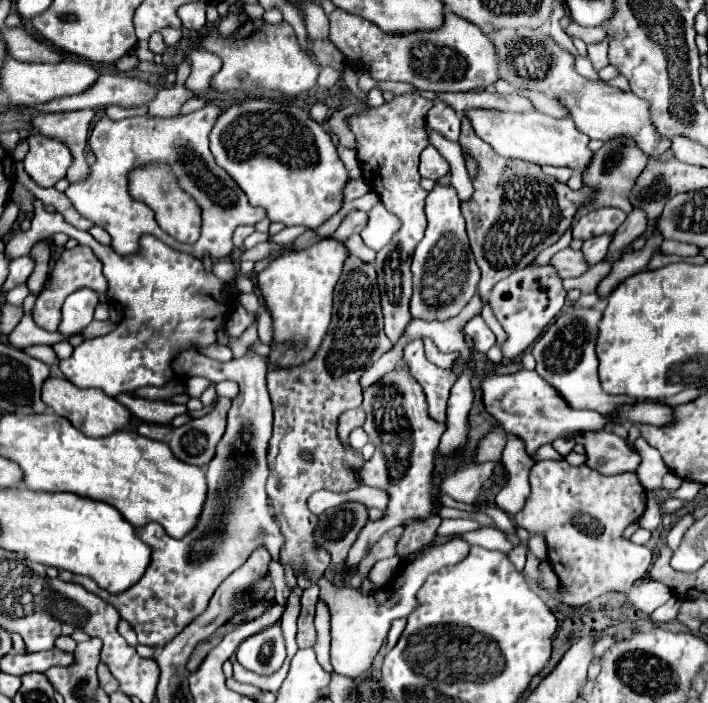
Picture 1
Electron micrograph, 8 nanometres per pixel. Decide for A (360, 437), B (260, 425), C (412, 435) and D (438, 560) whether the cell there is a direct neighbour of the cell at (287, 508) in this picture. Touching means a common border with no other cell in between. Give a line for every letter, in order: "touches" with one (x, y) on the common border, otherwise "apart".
A: touches (354, 448)
B: touches (268, 469)
C: touches (359, 472)
D: touches (319, 586)

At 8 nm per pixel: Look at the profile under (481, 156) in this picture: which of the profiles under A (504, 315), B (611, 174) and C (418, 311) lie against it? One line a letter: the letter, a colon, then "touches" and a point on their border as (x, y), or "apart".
A: touches (507, 276)
B: touches (596, 188)
C: touches (470, 247)

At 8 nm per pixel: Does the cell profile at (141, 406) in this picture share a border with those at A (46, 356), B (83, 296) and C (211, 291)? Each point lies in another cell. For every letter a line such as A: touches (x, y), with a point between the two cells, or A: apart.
A: apart
B: apart
C: touches (123, 392)

